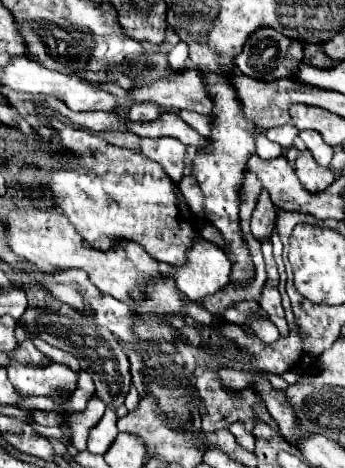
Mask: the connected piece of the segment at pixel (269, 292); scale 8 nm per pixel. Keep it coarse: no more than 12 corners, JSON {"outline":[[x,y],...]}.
{"outline":[[261,240],[267,264],[267,282],[259,306],[287,336],[287,320],[277,290],[279,274],[271,242]]}

